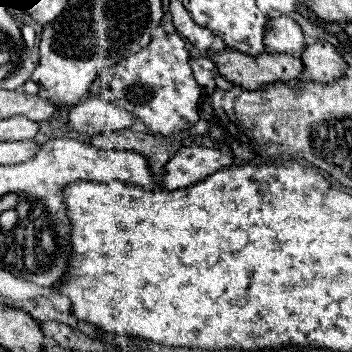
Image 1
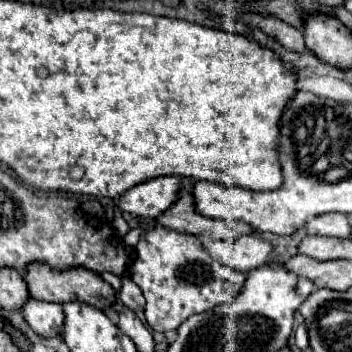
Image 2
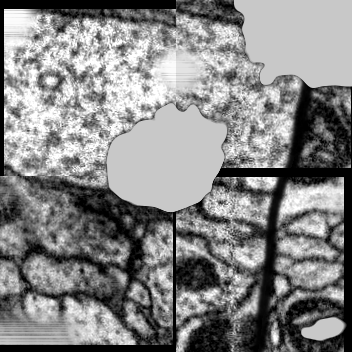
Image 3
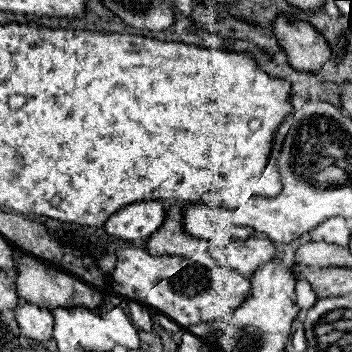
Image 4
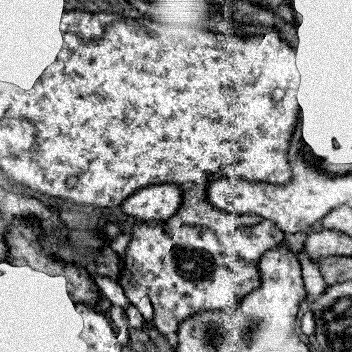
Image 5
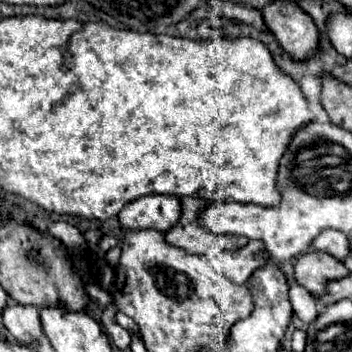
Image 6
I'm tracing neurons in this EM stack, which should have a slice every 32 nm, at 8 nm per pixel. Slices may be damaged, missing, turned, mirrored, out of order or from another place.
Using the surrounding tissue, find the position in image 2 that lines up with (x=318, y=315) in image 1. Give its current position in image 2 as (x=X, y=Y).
(x=33, y=39)

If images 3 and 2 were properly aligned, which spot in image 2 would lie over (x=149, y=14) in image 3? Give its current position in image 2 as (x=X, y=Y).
(x=140, y=5)

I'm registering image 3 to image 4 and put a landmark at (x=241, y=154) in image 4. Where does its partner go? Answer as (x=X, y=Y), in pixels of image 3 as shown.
(x=273, y=126)

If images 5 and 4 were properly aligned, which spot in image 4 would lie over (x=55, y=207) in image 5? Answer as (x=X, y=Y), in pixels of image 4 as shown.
(x=40, y=226)

